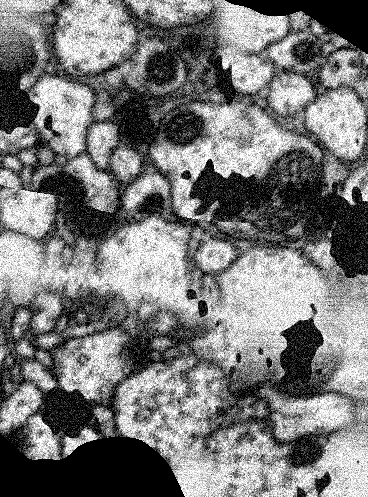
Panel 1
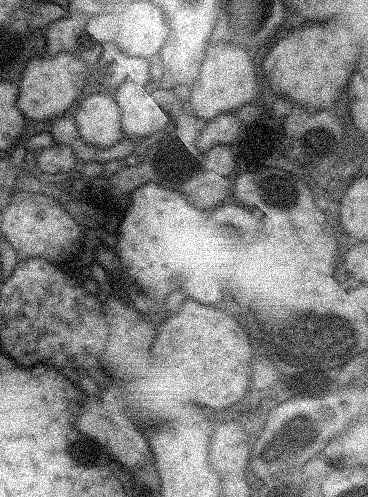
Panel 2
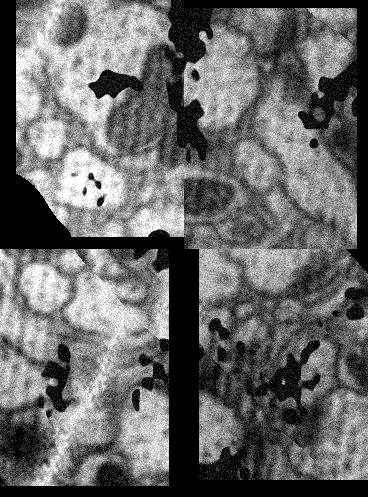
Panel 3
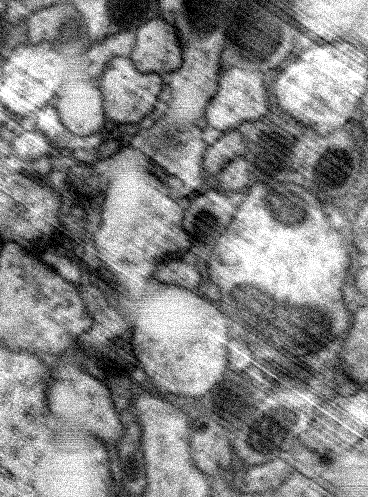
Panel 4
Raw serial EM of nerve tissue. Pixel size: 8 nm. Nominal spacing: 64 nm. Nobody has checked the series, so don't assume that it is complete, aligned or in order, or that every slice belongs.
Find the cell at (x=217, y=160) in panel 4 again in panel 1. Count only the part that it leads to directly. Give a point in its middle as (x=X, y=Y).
(x=103, y=137)

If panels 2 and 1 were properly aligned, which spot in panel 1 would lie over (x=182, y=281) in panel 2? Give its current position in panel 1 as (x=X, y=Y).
(x=197, y=273)

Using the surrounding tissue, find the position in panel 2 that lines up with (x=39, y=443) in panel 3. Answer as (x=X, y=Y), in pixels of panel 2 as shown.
(x=249, y=143)

